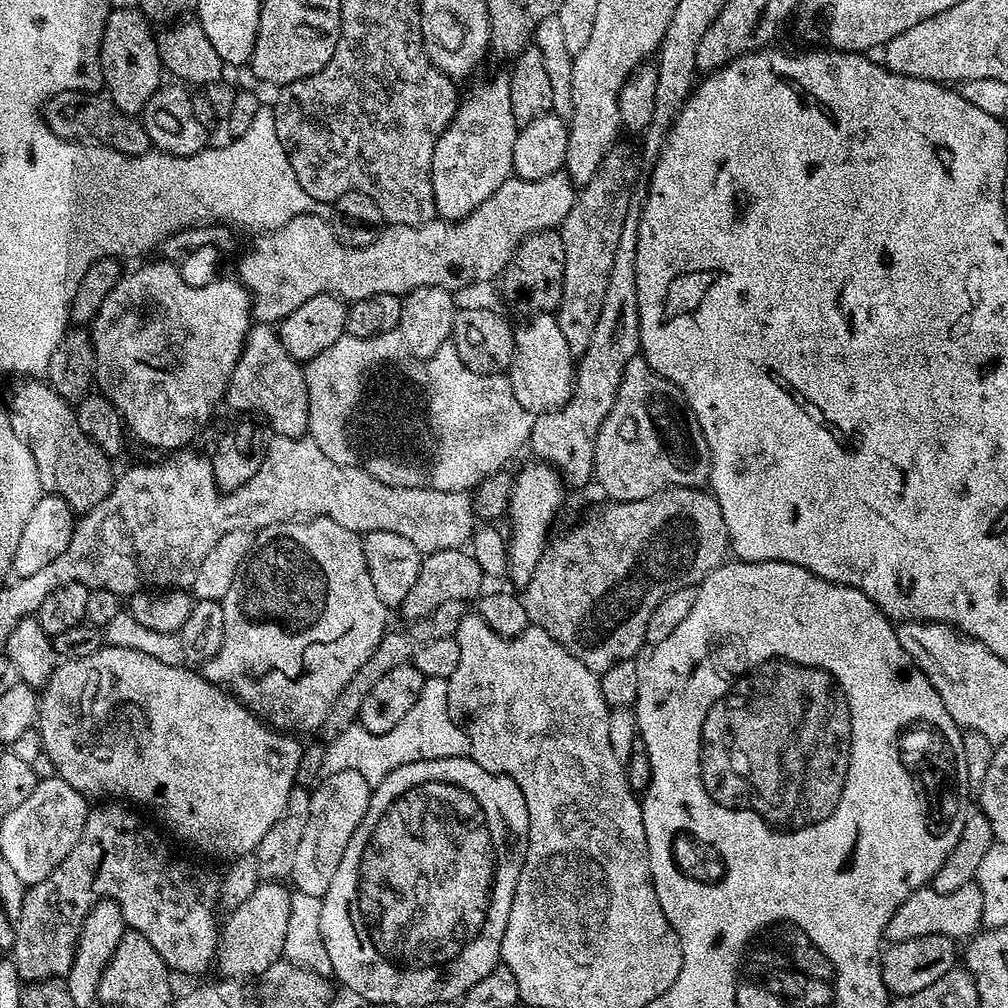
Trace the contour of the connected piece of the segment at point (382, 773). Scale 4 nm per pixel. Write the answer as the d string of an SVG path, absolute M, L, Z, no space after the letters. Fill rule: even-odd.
M427 678L422 686L422 694L418 694L418 702L410 706L406 718L402 718L402 722L398 722L394 730L386 730L386 734L370 734L370 730L366 730L357 722L331 737L324 749L320 774L321 777L326 777L330 774L338 774L338 770L358 770L358 774L362 774L368 784L375 786L381 784L394 770L398 770L398 766L406 766L423 760L468 756L469 753L470 742L464 733L461 721L455 720L448 709L448 681L442 678Z

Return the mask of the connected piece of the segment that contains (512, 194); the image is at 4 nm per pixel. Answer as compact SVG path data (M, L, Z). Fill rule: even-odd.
M561 170L546 178L522 180L510 178L467 216L465 220L434 219L418 226L388 224L374 243L361 248L343 244L334 234L331 223L322 216L299 216L286 226L255 237L252 249L240 260L238 279L252 297L253 321L279 325L281 320L294 314L306 298L318 294L339 296L345 302L370 298L374 294L394 294L401 298L418 287L441 287L453 294L459 294L471 284L484 284L501 275L513 263L516 247L530 234L547 228L559 229L561 222L570 214L570 206L576 201L577 185L573 184L567 171Z

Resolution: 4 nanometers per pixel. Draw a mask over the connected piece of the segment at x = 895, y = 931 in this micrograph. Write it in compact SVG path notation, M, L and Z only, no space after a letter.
M975 882L962 886L962 890L954 890L954 894L938 894L930 886L925 886L910 894L910 898L894 910L890 922L884 927L885 937L894 944L923 936L971 937L982 924L982 902L982 890Z

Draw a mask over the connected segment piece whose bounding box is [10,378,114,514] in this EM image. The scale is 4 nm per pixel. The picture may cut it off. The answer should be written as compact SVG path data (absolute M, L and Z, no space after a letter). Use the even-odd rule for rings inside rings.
M20 378L13 384L16 385L12 388L10 415L34 454L34 466L38 466L41 489L45 493L62 497L72 507L73 513L89 512L110 494L114 483L113 461L95 442L86 438L86 434L82 434L82 426L78 426L75 407L69 401L63 400L43 379Z

